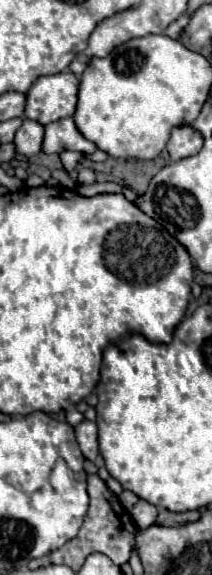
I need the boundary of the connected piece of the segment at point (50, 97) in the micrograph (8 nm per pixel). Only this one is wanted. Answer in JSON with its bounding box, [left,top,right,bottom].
[25,71,79,125]

